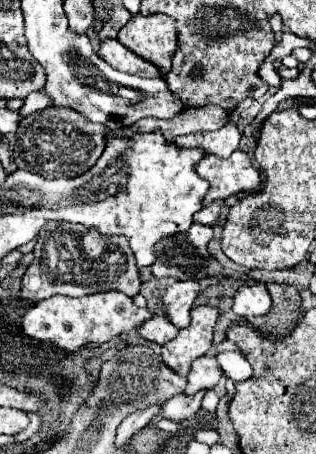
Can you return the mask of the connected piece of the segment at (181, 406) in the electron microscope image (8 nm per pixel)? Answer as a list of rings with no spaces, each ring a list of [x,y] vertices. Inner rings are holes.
[[[200,390],[200,392],[192,394],[192,396],[188,396],[188,394],[178,394],[178,396],[170,398],[170,400],[162,406],[160,414],[152,420],[152,424],[156,424],[160,418],[168,418],[168,420],[174,420],[174,422],[188,420],[190,416],[194,416],[194,414],[200,410],[200,402],[202,402],[204,394],[206,394],[206,390]]]

